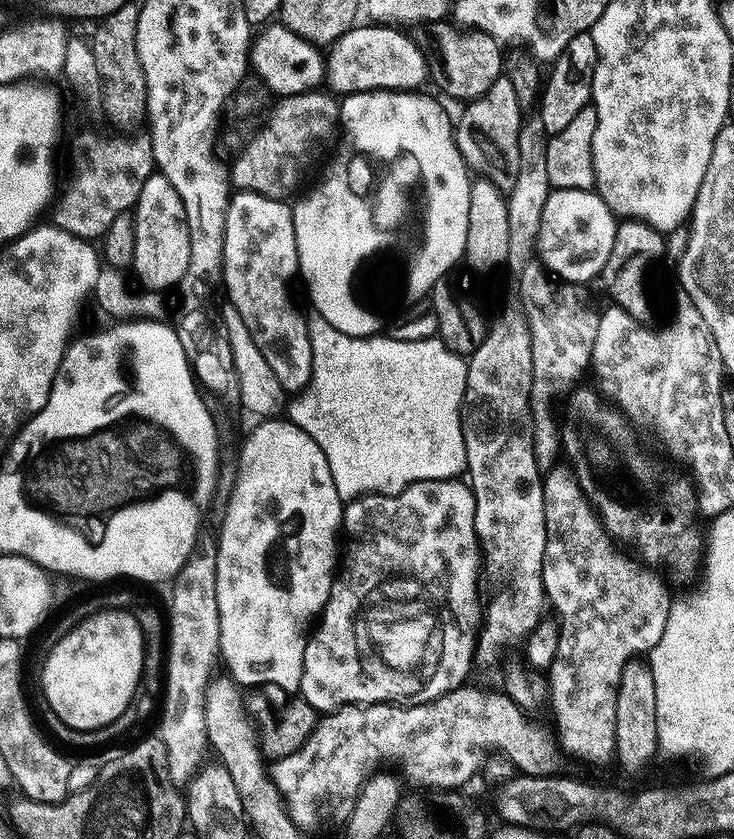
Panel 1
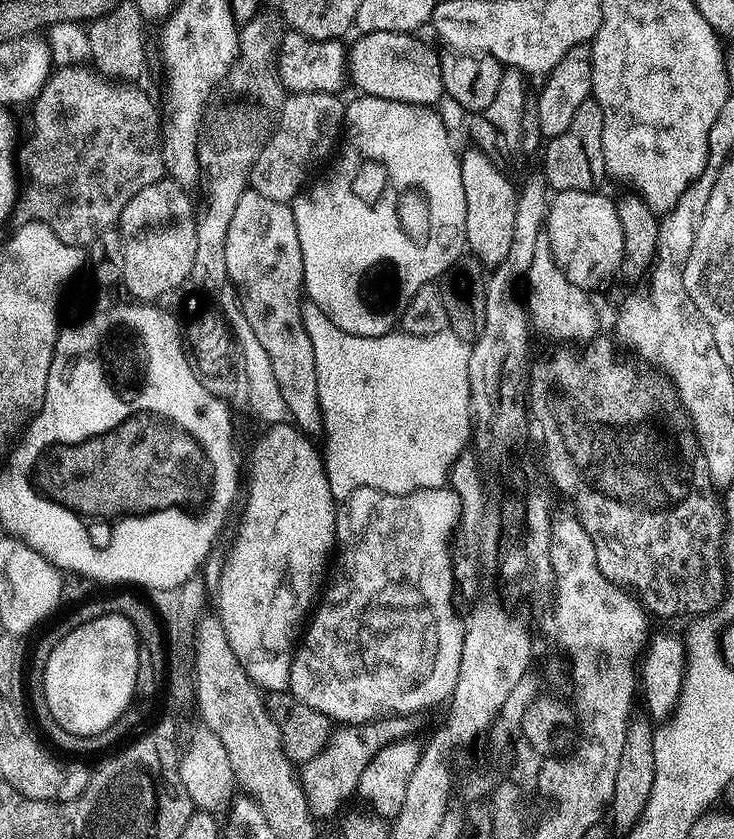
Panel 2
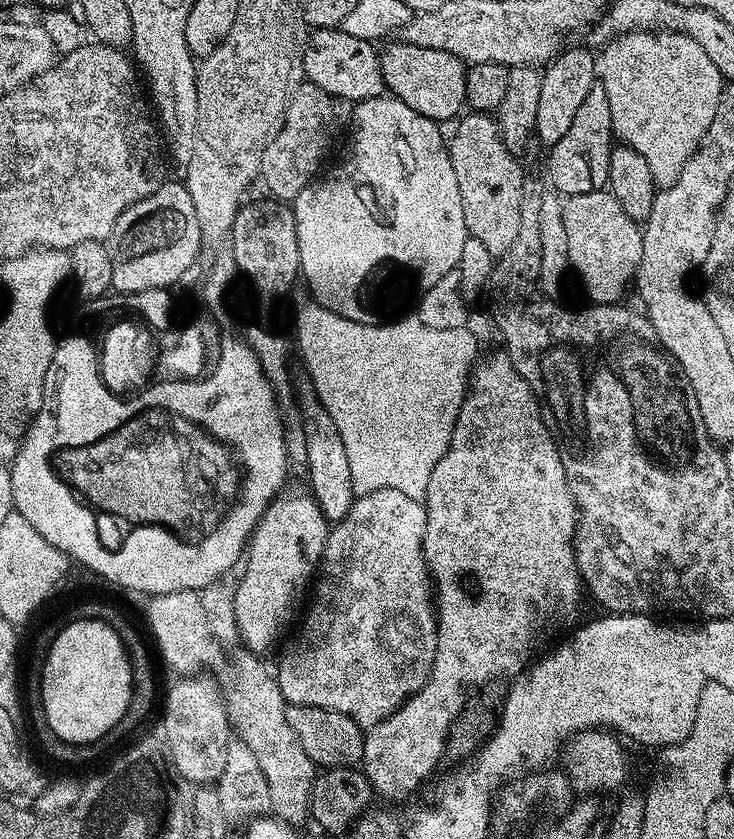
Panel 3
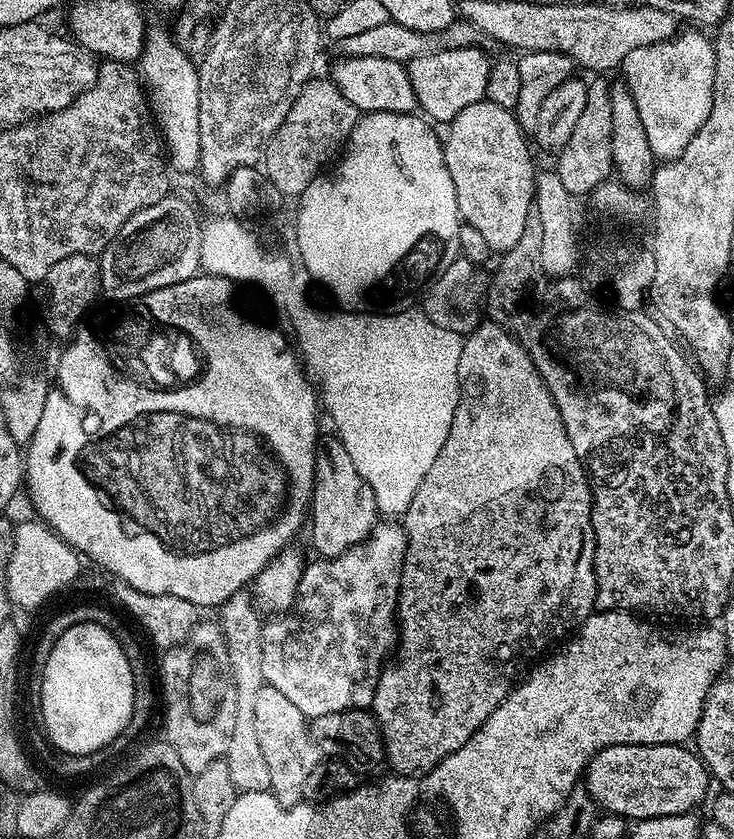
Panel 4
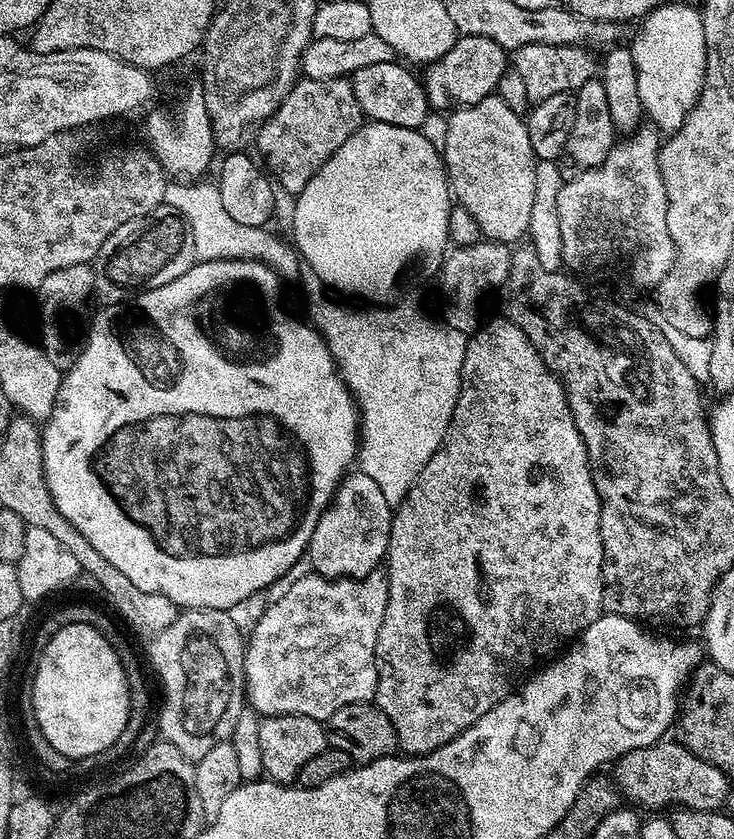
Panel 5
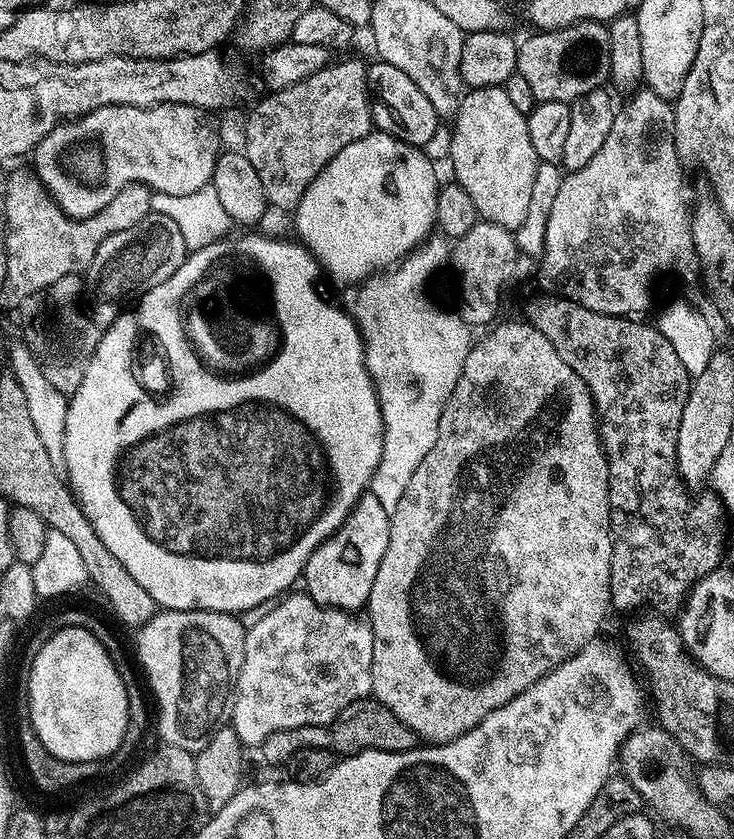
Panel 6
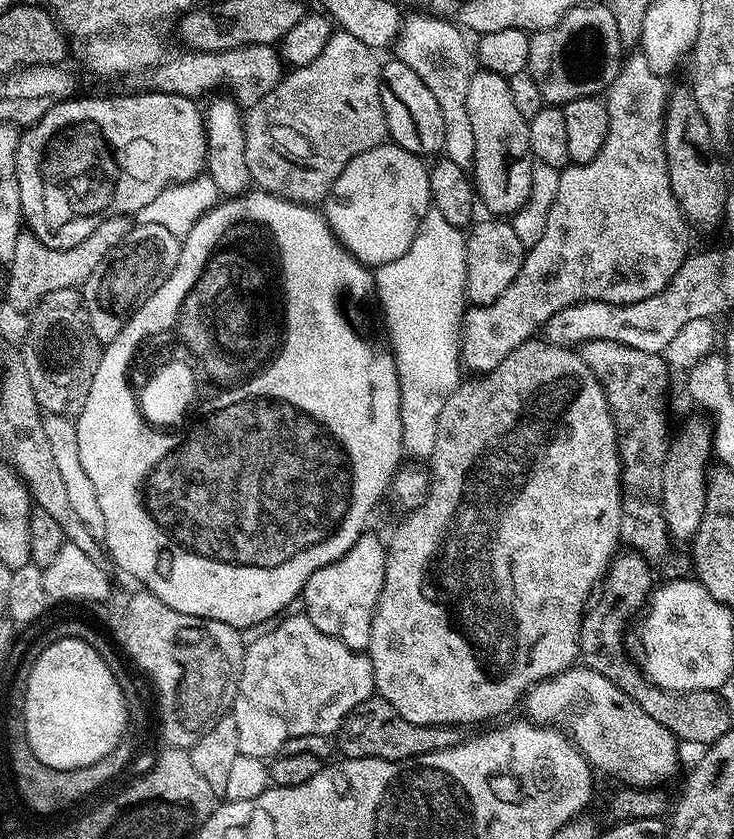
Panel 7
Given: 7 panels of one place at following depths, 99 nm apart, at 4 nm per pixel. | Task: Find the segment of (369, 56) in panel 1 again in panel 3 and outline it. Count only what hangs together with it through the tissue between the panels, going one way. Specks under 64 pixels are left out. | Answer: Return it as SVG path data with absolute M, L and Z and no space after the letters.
M397 42L380 52L380 67L384 69L387 91L428 120L451 120L460 107L465 107L468 73L464 61L454 54Z

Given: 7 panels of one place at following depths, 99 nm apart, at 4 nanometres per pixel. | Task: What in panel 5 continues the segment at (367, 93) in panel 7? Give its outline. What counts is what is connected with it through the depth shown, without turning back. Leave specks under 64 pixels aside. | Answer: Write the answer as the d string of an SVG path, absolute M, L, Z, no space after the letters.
M297 79L274 114L259 125L255 133L256 144L264 155L263 167L279 187L281 184L291 194L299 194L306 182L336 153L338 146L360 129L361 123L360 103L354 98L351 79Z

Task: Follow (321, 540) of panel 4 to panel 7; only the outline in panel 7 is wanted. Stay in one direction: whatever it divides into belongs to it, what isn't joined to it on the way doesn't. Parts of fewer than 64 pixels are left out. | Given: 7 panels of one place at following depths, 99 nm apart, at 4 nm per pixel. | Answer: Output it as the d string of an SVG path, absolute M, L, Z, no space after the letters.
M365 534L346 550L342 558L327 564L322 570L314 570L302 593L303 615L318 626L324 634L338 638L356 652L364 652L370 646L370 630L382 594L384 567L388 561L385 541Z

